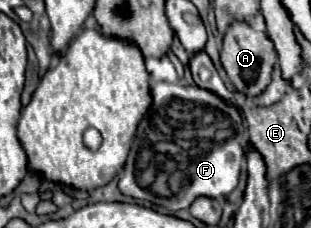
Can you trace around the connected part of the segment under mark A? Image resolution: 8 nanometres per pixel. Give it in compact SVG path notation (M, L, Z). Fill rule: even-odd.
M234 20L228 26L228 32L224 34L224 46L222 46L220 58L222 58L224 70L234 86L238 90L242 90L246 96L258 96L270 84L270 74L278 60L278 54L276 54L276 48L266 30L256 32L256 30L252 30L252 26L246 20Z

